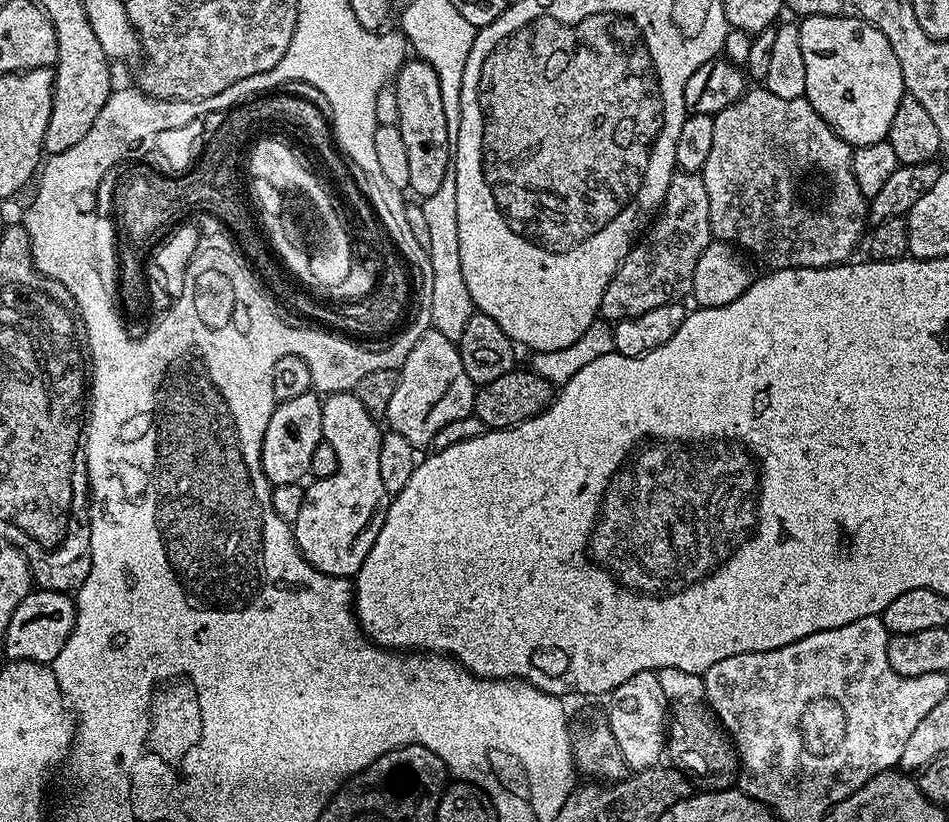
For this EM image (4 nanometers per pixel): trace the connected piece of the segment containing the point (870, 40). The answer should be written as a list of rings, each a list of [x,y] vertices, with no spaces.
[[[841,14],[838,16],[806,16],[799,21],[802,55],[804,62],[806,62],[806,88],[804,96],[810,102],[810,106],[814,106],[814,110],[818,110],[820,117],[822,117],[847,144],[859,146],[887,141],[890,122],[894,122],[894,114],[898,114],[898,106],[902,102],[902,98],[906,95],[904,78],[902,76],[902,66],[898,66],[898,54],[894,54],[890,42],[886,42],[886,34],[882,34],[882,30],[878,30],[868,20],[860,19],[859,15],[848,15],[849,14]]]

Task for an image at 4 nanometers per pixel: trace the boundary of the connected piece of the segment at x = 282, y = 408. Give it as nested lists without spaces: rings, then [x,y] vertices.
[[[309,390],[296,398],[281,400],[273,407],[270,426],[262,442],[260,457],[262,470],[269,484],[296,484],[312,468],[312,459],[316,451],[322,448],[324,431],[322,430],[322,400],[315,391]]]

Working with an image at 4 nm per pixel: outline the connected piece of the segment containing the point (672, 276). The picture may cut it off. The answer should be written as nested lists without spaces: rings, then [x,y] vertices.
[[[673,172],[664,203],[642,239],[618,266],[606,294],[602,294],[600,316],[609,322],[634,318],[658,306],[683,301],[692,291],[694,266],[702,258],[702,250],[714,237],[710,226],[710,198],[706,198],[706,182],[698,172]]]

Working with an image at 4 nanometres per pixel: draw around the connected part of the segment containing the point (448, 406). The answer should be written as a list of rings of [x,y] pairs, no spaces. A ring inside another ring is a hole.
[[[436,329],[426,330],[413,344],[408,354],[405,353],[401,361],[395,390],[388,402],[385,416],[389,429],[406,438],[414,448],[426,445],[433,437],[435,439],[448,424],[471,415],[475,409],[476,385],[464,371],[457,345]]]

